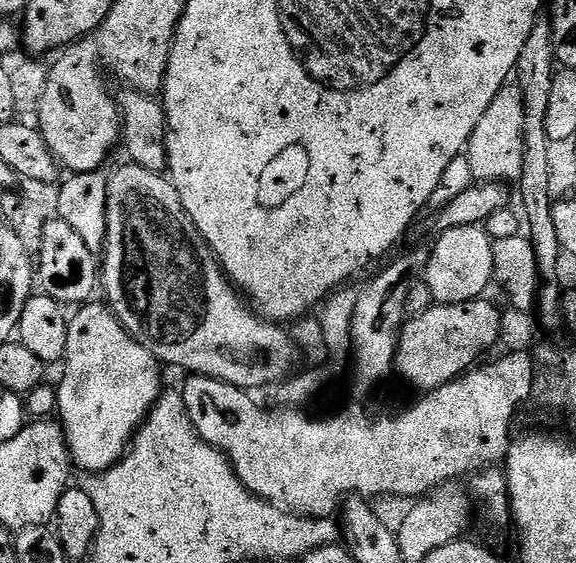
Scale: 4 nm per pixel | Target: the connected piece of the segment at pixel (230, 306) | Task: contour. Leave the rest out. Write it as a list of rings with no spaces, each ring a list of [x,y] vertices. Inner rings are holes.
[[[123,164],[123,169],[109,174],[107,183],[107,237],[105,250],[100,257],[100,289],[106,292],[104,301],[109,306],[110,312],[123,328],[131,334],[148,352],[158,359],[163,366],[175,365],[178,369],[187,369],[190,375],[197,375],[202,379],[223,381],[233,385],[235,389],[250,391],[258,385],[258,381],[272,381],[278,383],[291,376],[294,368],[294,351],[296,344],[289,332],[281,324],[263,319],[247,302],[241,293],[230,283],[222,269],[221,263],[214,258],[214,253],[208,247],[208,243],[200,235],[200,231],[192,223],[188,211],[184,211],[180,195],[176,187],[163,174],[144,171],[144,167]]]

